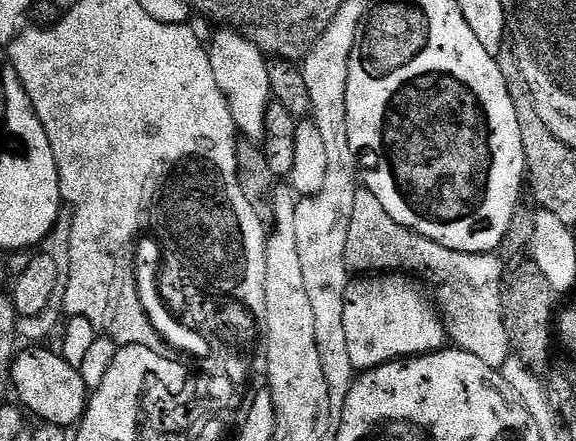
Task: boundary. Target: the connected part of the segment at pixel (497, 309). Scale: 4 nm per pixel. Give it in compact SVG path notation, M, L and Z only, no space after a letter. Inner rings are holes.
M359 189L353 197L349 241L345 241L345 265L351 273L406 273L416 280L424 279L429 286L435 287L433 302L442 318L450 342L458 350L473 353L473 357L485 361L485 365L496 369L502 368L503 363L512 354L511 342L505 333L501 313L503 264L498 254L474 255L445 249L445 245L437 245L437 241L410 231L405 225L397 225L397 221L393 221L393 217L389 217L389 213L381 209L381 201L377 201L377 197L373 197L371 191Z

